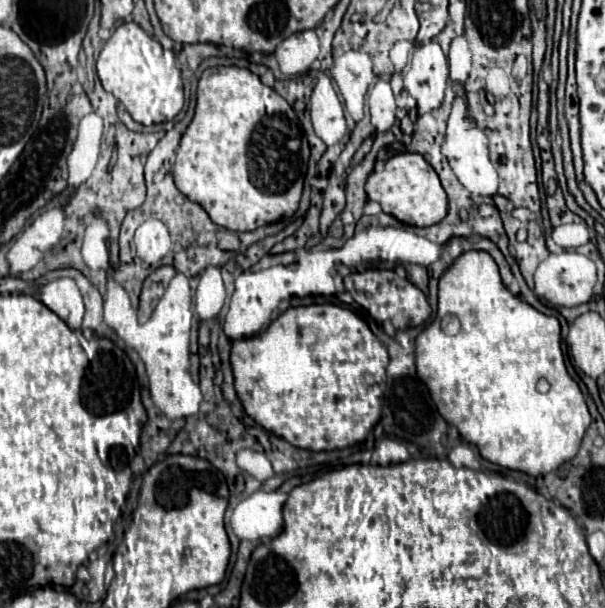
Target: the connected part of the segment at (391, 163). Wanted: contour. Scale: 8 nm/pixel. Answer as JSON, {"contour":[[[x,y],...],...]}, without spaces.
{"contour":[[[396,153],[390,157],[382,171],[374,171],[368,177],[366,193],[368,199],[382,205],[384,213],[412,227],[430,227],[446,217],[446,191],[442,191],[436,171],[418,153]]]}

